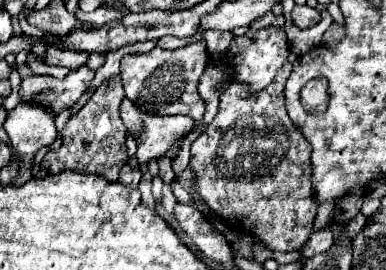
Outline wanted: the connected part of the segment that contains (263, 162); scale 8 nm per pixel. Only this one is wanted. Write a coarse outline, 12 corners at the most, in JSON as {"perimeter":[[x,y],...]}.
{"perimeter":[[230,83],[192,143],[194,191],[272,251],[316,219],[312,147],[284,107]]}

